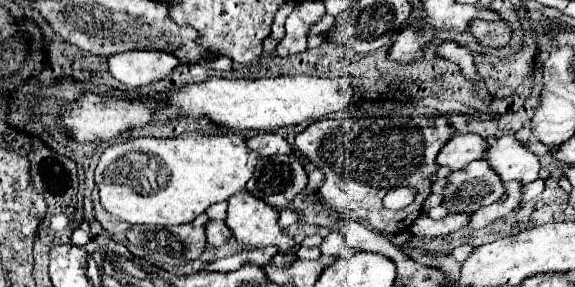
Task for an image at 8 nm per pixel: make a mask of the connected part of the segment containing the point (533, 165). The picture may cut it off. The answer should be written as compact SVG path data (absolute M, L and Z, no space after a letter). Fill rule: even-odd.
M505 135L487 147L483 157L489 167L501 177L501 181L531 183L539 177L539 159L525 149L515 137Z

